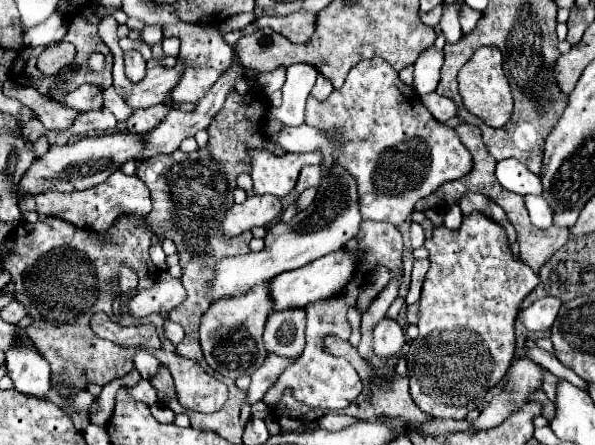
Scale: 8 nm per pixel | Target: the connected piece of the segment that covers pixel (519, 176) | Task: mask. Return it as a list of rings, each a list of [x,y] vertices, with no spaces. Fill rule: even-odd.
[[[505,159],[497,163],[497,181],[508,191],[520,195],[541,195],[541,179],[535,177],[523,163],[515,159]]]

